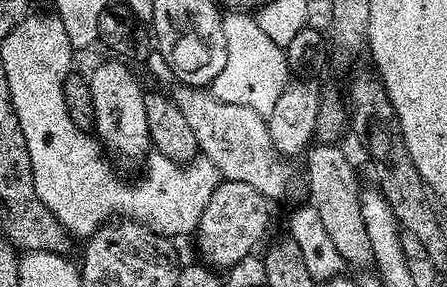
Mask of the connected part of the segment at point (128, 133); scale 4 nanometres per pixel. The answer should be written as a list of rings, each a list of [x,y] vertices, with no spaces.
[[[122,60],[103,62],[89,74],[93,108],[95,109],[94,133],[108,151],[123,158],[139,158],[152,149],[149,136],[149,120],[145,112],[144,87],[139,87],[130,65]]]

